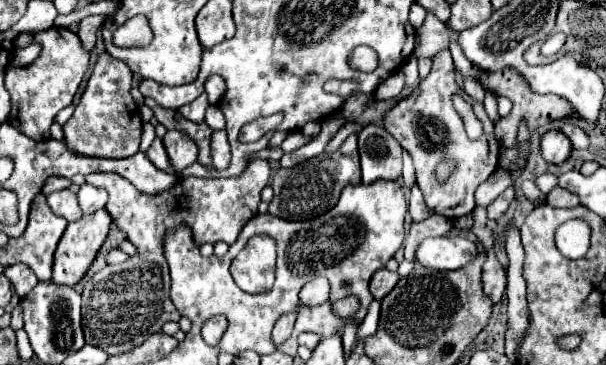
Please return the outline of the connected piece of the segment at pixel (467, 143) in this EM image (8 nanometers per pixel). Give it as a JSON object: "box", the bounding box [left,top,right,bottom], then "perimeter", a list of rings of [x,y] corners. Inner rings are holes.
{"box":[384,51,500,219],"perimeter":[[[442,51],[434,59],[430,75],[408,97],[400,99],[386,113],[384,127],[410,153],[410,157],[414,161],[414,169],[416,169],[416,183],[430,209],[434,209],[436,213],[440,213],[448,219],[458,219],[458,217],[464,217],[474,211],[474,207],[476,207],[474,191],[482,181],[486,181],[496,171],[498,157],[500,157],[500,143],[494,137],[494,123],[488,119],[484,105],[478,103],[474,97],[466,95],[456,85],[456,73],[454,73],[454,63],[450,57],[450,51]],[[454,93],[460,93],[474,107],[476,117],[484,123],[484,133],[480,139],[476,139],[476,141],[468,139],[468,135],[464,131],[464,123],[452,107]],[[446,159],[452,159],[456,163],[456,167],[446,181],[438,181],[436,167]]]}

